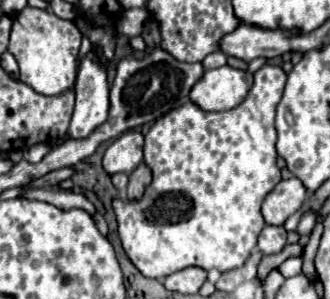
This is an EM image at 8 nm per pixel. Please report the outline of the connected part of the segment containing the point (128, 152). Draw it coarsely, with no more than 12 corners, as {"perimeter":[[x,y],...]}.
{"perimeter":[[140,131],[122,133],[104,153],[104,171],[132,173],[144,157]]}

